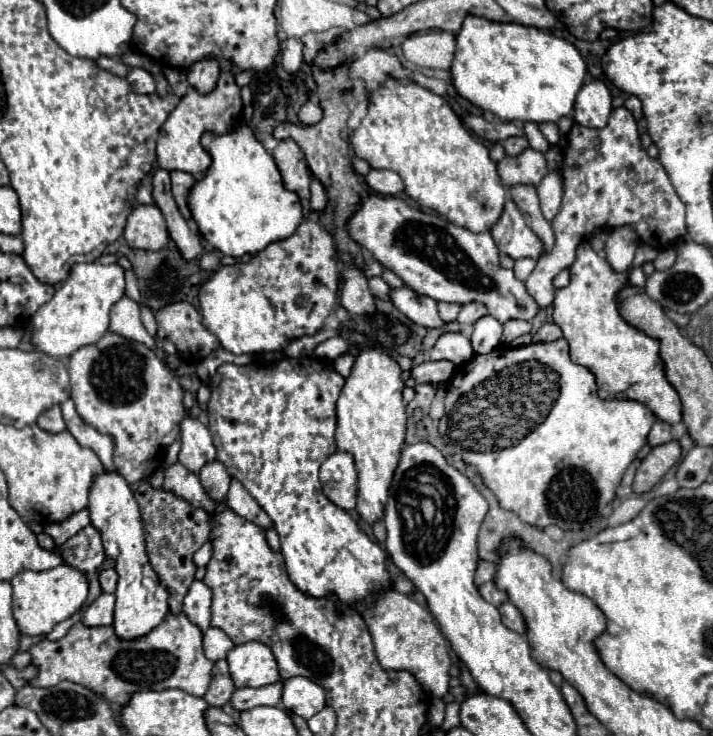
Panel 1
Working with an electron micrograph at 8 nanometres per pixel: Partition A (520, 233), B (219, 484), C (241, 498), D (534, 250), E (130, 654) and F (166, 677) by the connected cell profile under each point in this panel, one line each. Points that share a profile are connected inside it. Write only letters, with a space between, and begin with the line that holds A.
A D
B
C
E F

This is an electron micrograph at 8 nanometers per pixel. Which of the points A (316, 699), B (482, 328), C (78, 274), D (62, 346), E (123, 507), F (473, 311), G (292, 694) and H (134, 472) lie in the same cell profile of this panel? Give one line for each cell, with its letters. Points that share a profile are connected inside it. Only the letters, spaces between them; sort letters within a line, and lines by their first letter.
A G
B
C D
E
F
H

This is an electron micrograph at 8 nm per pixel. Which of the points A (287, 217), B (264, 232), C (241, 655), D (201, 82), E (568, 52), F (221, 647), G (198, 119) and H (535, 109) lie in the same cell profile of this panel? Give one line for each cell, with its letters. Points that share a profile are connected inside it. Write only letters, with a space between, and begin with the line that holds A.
A B
C
D
E H
F
G

